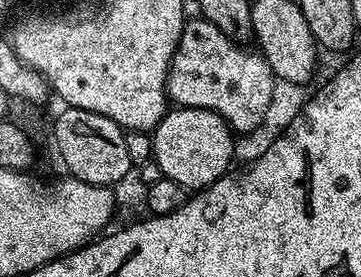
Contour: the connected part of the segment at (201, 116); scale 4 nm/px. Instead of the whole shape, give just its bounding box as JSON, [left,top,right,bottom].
[150,107,236,193]

